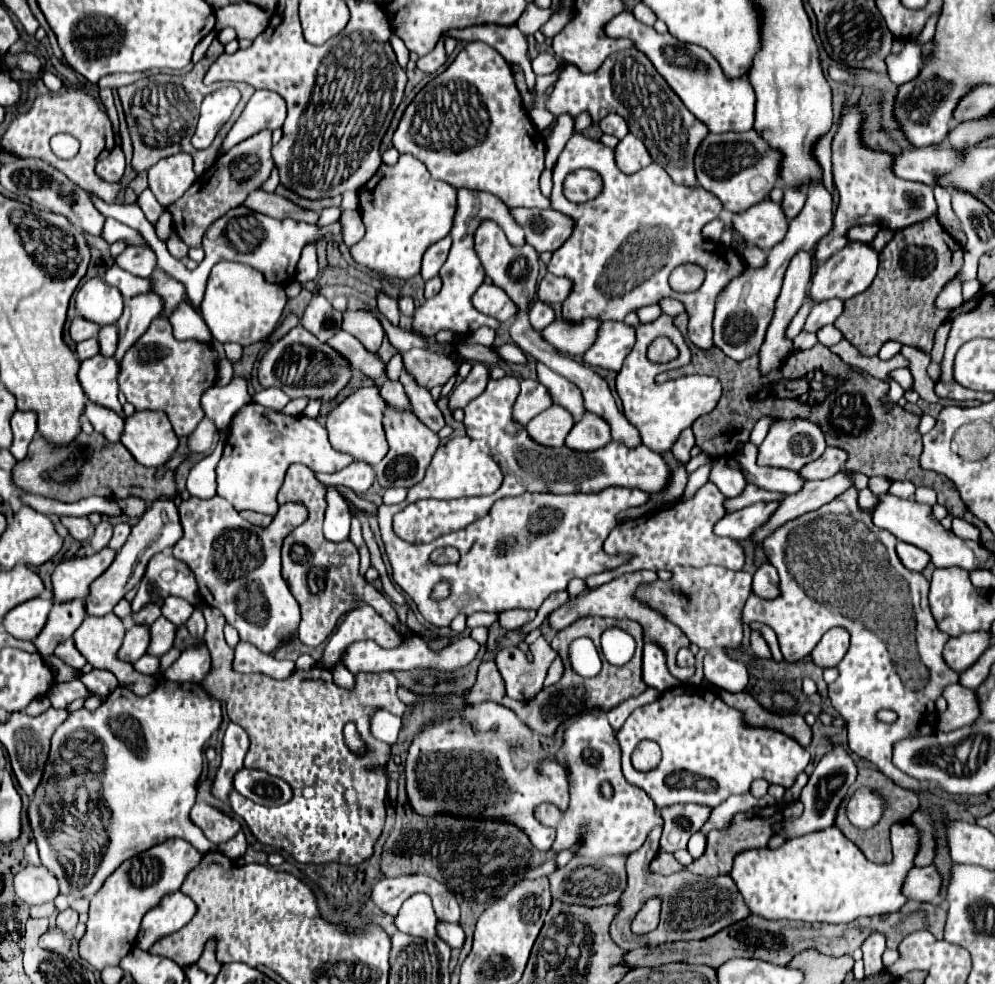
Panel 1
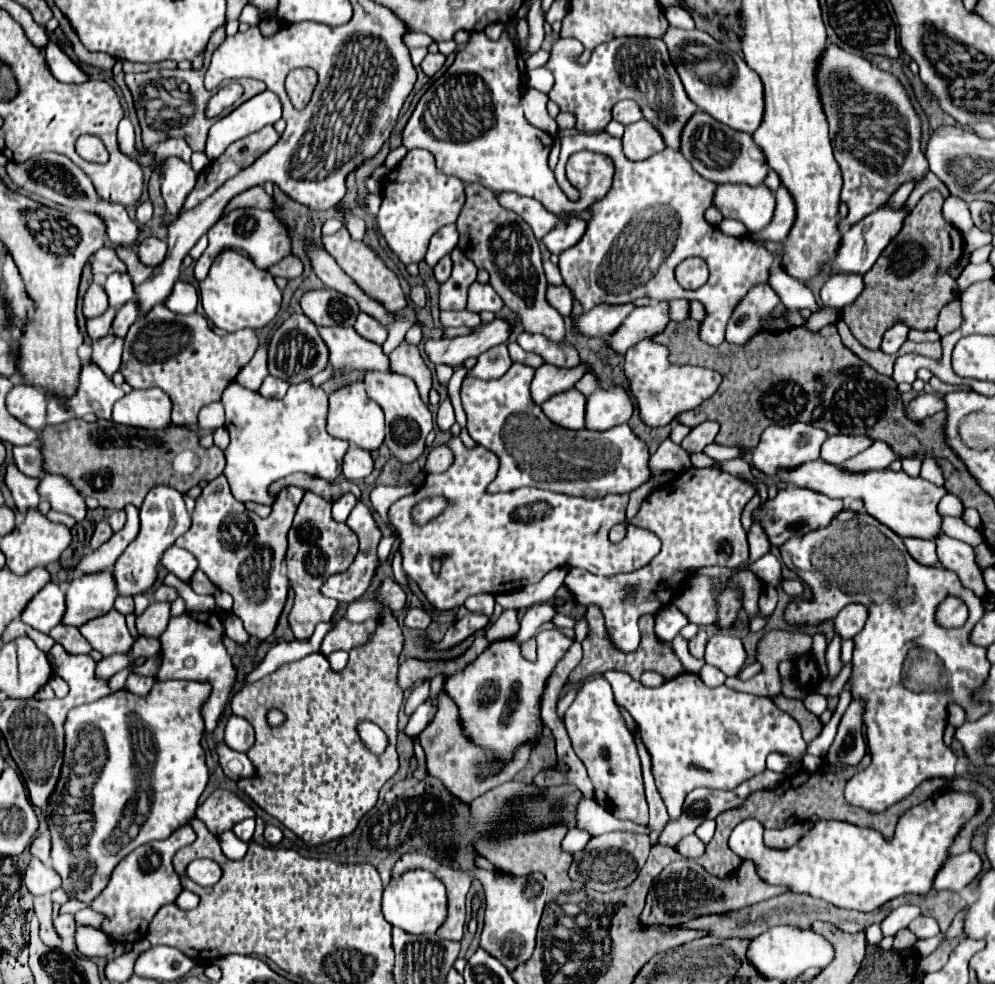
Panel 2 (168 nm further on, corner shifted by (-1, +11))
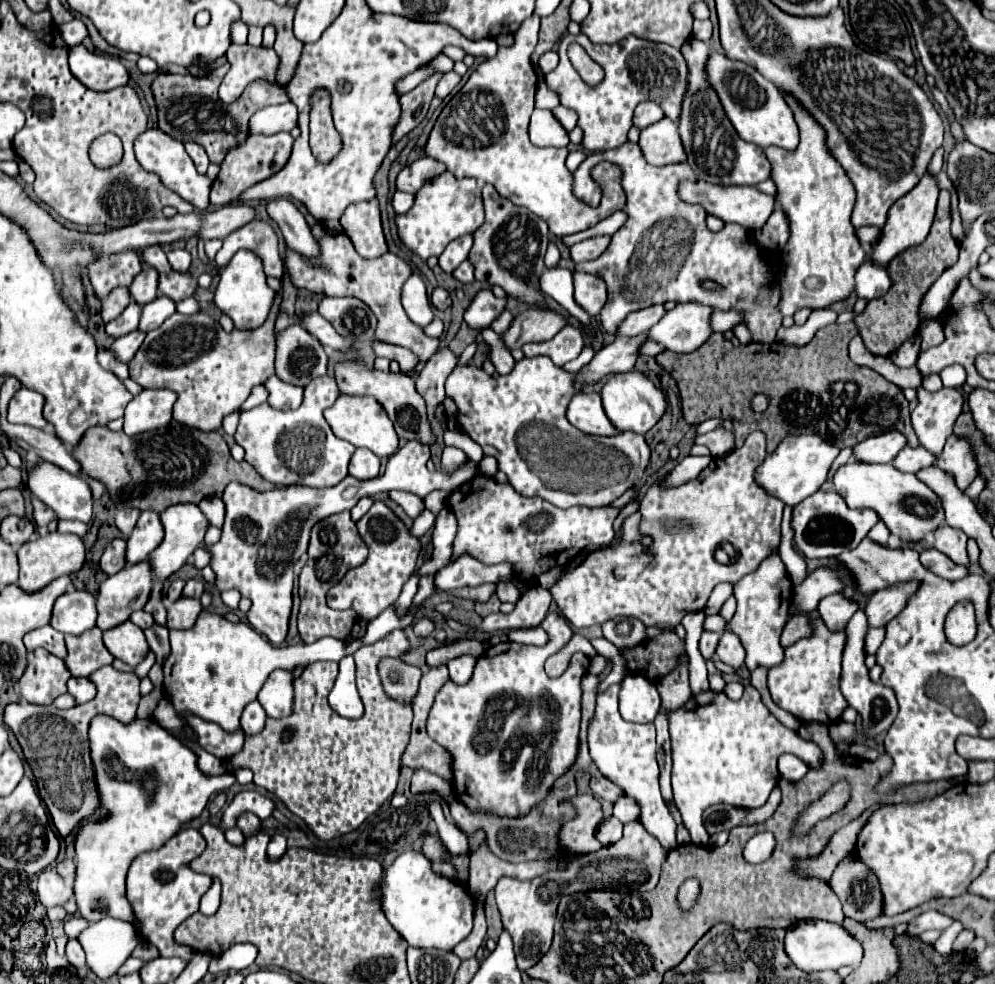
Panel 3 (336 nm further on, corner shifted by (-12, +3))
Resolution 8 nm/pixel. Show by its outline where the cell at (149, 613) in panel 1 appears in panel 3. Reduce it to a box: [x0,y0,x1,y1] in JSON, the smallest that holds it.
[182,578,204,598]

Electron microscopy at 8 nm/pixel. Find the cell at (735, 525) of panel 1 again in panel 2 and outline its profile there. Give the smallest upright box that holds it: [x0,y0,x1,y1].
[753,486,847,546]

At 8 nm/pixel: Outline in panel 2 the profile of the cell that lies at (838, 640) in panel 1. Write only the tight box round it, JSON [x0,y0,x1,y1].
[835,604,867,640]

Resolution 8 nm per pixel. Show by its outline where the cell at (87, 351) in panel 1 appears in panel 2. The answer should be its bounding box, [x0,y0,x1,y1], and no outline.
[87,308,115,340]

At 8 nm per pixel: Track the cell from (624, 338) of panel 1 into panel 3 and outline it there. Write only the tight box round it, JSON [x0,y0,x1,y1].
[648,302,714,352]

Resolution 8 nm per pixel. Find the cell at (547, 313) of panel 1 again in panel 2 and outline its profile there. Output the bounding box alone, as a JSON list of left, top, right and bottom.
[547,284,575,316]

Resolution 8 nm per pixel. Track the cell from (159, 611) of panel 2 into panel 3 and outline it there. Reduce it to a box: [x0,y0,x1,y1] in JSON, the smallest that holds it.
[166,598,202,630]

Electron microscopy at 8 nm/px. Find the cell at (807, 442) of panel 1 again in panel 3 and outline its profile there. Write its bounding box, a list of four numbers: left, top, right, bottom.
[756,436,840,506]

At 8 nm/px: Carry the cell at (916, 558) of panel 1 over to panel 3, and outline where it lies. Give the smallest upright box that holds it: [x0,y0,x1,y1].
[920,548,968,580]

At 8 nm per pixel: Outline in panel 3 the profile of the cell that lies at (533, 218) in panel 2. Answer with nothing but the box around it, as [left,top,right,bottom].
[560,212,626,248]

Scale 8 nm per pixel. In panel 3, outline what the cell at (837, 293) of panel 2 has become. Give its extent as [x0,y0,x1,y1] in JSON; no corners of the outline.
[856,260,890,300]

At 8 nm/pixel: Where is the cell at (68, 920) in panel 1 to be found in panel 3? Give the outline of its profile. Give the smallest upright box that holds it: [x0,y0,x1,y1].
[66,938,86,966]

